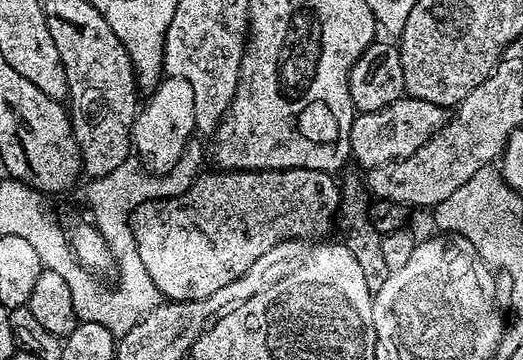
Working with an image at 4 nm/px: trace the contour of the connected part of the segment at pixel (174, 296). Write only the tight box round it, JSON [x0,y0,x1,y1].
[131,168,341,302]

